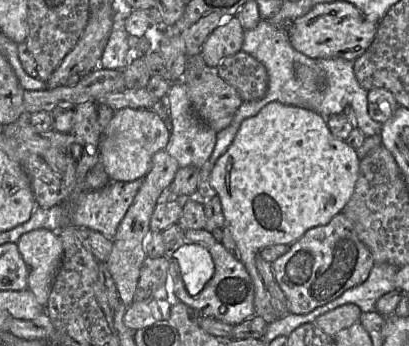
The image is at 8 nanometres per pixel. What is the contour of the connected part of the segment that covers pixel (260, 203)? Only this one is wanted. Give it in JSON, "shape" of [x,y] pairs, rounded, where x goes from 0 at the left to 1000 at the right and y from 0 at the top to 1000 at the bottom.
{"shape":[[[665,295],[643,309],[628,332],[609,338],[589,355],[570,410],[555,436],[540,448],[523,474],[513,512],[513,535],[526,546],[531,564],[540,575],[540,598],[550,621],[553,650],[562,659],[575,699],[589,728],[587,754],[597,763],[614,801],[621,827],[623,910],[638,913],[655,936],[675,928],[682,916],[663,879],[663,855],[650,832],[650,824],[628,780],[623,757],[626,734],[633,731],[636,720],[650,711],[675,705],[714,708],[758,659],[804,645],[822,618],[839,607],[866,558],[868,535],[878,509],[878,471],[880,462],[873,451],[870,434],[844,408],[824,402],[812,390],[795,338],[748,312],[702,303],[685,295]]]}

